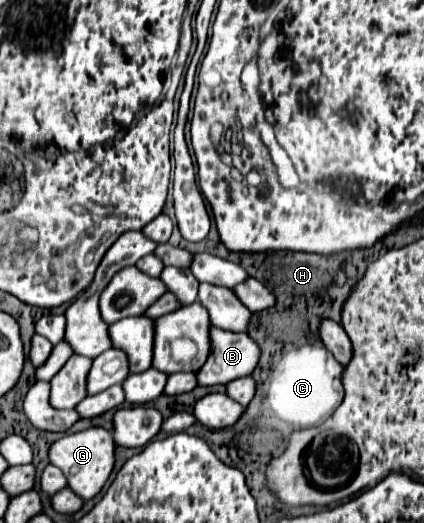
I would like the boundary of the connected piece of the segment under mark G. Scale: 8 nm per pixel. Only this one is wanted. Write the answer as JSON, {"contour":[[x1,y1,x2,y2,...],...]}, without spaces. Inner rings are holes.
{"contour":[[89,427,85,431,79,433,71,433,65,435,61,439,57,439,51,447,49,447,49,463,59,467,65,477,67,477,67,487,79,495,81,499,93,499,105,485,105,481,111,475,115,457,113,457,113,439,111,433,107,429,101,427]]}

